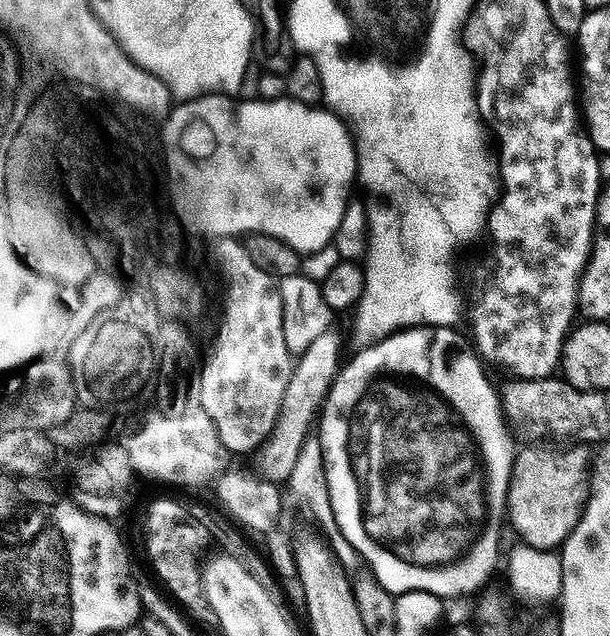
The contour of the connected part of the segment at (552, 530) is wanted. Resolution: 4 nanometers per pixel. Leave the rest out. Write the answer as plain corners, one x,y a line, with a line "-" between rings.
538,441
520,445
515,451
515,463
511,465
511,479
507,481
507,513
509,526
520,534
526,545
534,550
555,550
562,547
563,541
573,532
587,505
589,493
589,454
579,444
572,450
550,450

